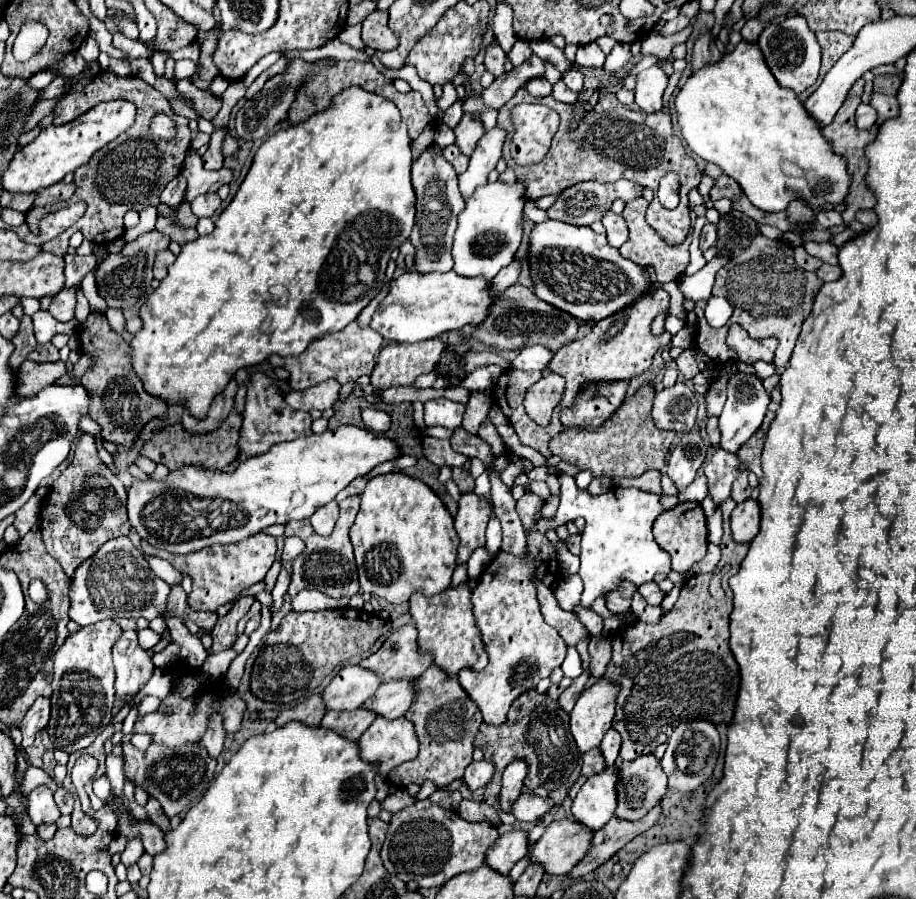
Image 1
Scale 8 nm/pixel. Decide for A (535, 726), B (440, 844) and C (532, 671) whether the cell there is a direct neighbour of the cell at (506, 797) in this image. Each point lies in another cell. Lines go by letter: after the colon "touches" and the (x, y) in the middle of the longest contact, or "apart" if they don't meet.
A: touches (506, 766)
B: apart
C: apart

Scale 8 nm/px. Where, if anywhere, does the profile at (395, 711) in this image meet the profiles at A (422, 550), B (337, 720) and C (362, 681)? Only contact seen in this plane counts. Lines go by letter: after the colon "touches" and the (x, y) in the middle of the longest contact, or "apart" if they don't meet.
A: apart
B: touches (369, 709)
C: touches (372, 695)

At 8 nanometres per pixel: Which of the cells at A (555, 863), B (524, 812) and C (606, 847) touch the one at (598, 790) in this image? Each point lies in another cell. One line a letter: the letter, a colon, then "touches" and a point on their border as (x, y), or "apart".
A: touches (584, 824)
B: apart
C: touches (605, 824)

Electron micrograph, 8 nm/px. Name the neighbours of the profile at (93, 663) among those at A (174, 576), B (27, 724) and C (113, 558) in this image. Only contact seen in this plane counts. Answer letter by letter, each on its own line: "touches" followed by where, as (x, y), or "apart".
A: apart
B: touches (49, 713)
C: touches (98, 621)

